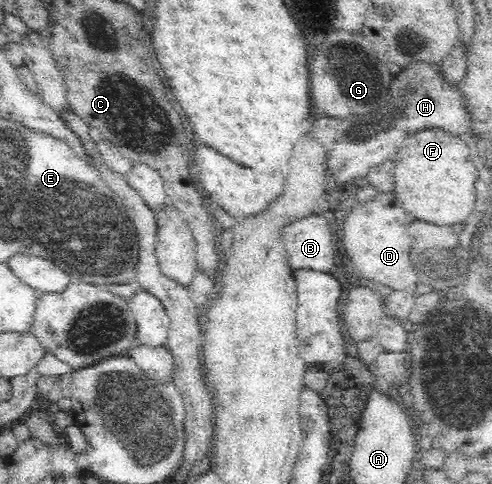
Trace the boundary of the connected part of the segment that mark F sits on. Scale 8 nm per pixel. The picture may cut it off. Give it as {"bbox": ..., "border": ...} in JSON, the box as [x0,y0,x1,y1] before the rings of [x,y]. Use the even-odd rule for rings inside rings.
{"bbox":[392,129,476,226],"border":[[[438,129],[412,133],[392,159],[393,192],[409,216],[432,226],[452,226],[470,216],[474,210],[476,168],[462,139]]]}

